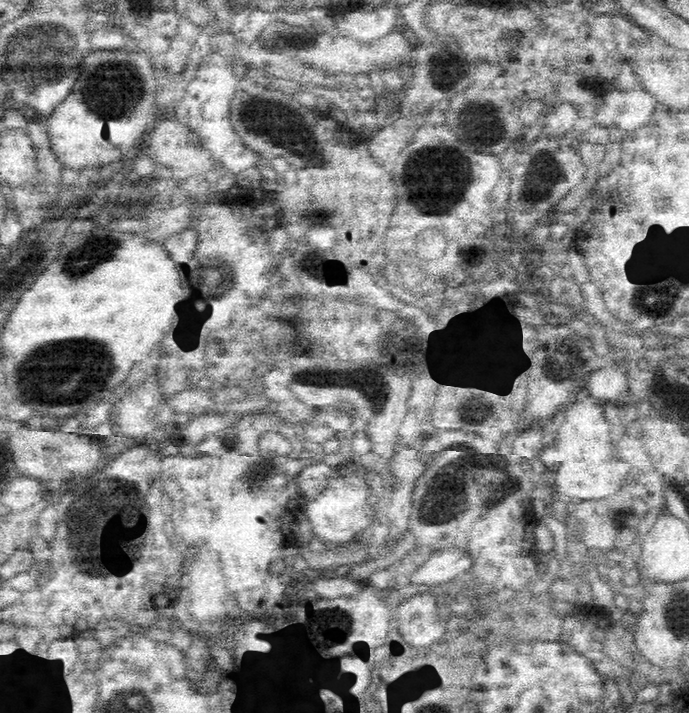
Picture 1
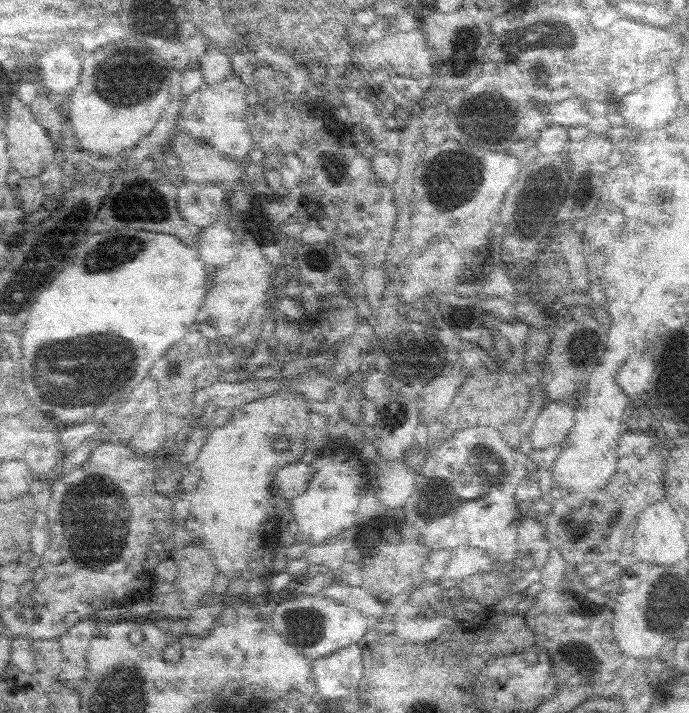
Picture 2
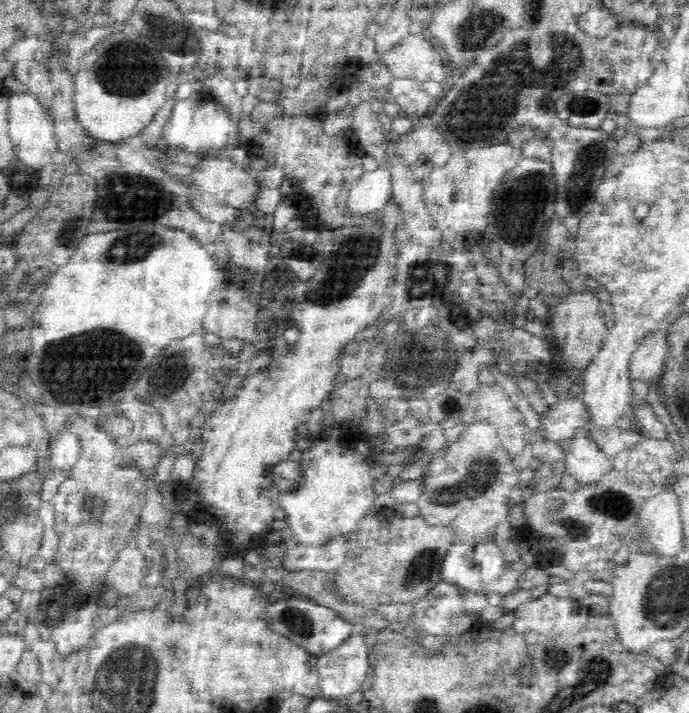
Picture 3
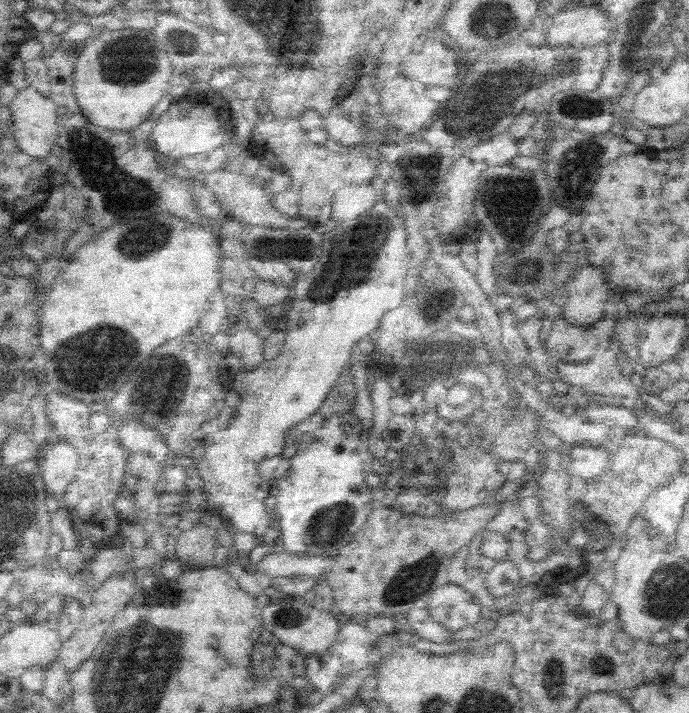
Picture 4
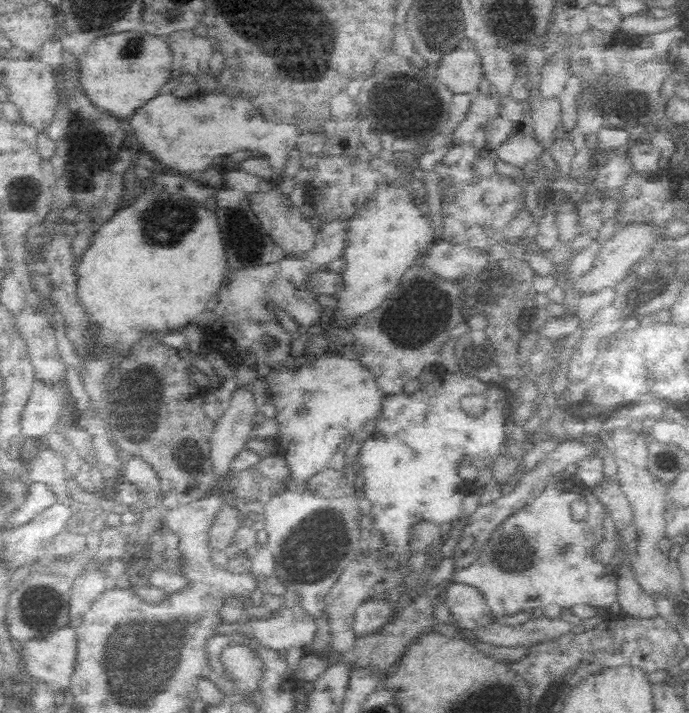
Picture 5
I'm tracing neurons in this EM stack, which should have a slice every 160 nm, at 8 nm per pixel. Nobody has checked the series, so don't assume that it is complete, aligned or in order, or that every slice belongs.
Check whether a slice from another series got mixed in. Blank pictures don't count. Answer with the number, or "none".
none

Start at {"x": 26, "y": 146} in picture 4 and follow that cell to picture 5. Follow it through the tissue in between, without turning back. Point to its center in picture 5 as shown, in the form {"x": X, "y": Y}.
{"x": 32, "y": 85}

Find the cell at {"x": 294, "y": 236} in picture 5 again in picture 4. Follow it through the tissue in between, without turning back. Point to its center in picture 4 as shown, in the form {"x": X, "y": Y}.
{"x": 241, "y": 196}

